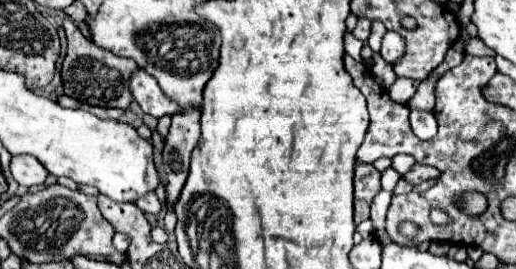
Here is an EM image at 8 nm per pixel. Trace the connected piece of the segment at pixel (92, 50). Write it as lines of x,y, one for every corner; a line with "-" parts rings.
70,17
64,19
62,27
66,33
66,41
68,41
68,51
66,51
66,57
62,61
62,69
60,69
64,93
68,97
74,97
74,99
88,103
88,105
128,109
128,105
132,103
132,95
126,87
126,79
130,79
130,73
138,65
132,59
118,57
112,51
102,49
96,43
92,43
90,39
86,39

